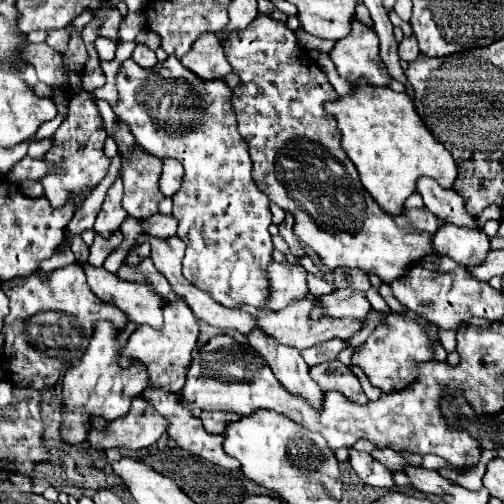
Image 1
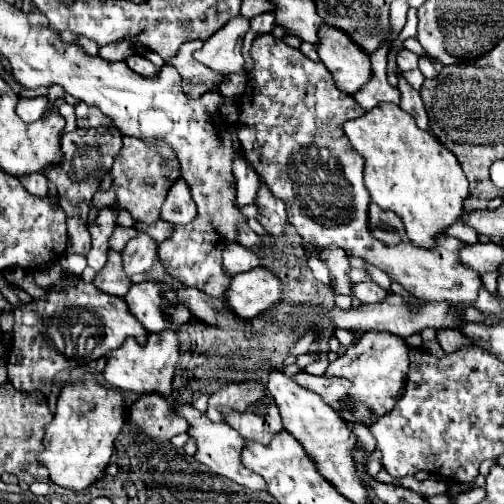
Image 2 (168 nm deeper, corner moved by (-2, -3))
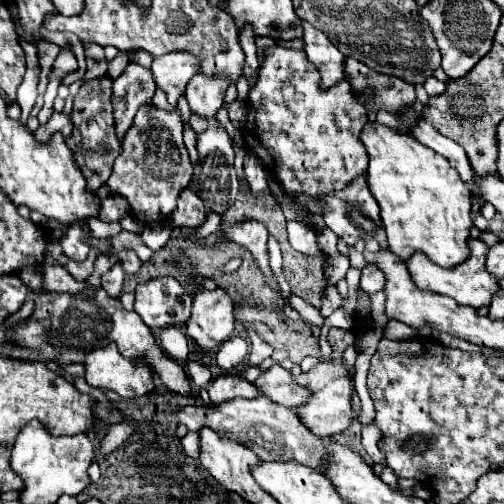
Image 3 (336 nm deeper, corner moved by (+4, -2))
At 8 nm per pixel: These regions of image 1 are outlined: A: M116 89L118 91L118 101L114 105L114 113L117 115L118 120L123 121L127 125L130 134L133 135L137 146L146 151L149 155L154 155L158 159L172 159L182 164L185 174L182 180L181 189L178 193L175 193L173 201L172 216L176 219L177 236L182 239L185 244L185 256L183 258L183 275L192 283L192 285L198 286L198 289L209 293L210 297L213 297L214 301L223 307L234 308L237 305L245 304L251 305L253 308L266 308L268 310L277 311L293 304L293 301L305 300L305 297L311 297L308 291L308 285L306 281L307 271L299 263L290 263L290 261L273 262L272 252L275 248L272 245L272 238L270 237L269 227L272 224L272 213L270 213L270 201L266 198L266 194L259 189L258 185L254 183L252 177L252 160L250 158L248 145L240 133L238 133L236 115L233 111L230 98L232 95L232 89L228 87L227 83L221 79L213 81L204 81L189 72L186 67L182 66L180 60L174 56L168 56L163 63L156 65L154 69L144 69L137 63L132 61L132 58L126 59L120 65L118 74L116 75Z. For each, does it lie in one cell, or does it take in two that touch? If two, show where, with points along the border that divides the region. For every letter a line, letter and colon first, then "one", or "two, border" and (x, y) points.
A: two, border (272, 261), (266, 273), (268, 279), (268, 298), (264, 302), (263, 307)

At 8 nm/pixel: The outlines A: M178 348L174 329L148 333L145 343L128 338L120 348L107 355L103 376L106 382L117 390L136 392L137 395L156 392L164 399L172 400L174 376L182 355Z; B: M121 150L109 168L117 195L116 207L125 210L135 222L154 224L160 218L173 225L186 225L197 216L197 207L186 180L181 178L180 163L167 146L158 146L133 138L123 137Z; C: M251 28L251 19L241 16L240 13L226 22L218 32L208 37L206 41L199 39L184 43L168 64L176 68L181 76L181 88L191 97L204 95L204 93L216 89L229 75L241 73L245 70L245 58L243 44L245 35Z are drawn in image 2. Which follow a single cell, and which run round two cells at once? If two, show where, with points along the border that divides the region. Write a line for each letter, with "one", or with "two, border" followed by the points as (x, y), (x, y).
A: one
B: two, border (180, 177), (167, 189), (160, 209), (161, 217)
C: two, border (203, 41), (193, 55), (207, 67), (217, 71), (223, 78)

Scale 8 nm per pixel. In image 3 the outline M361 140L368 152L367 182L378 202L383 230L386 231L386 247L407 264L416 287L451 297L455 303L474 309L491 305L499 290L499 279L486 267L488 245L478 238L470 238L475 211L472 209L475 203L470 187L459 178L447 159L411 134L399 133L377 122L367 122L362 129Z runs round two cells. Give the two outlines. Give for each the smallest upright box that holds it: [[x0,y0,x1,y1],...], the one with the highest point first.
[[361,122,474,269],[406,238,499,309]]

